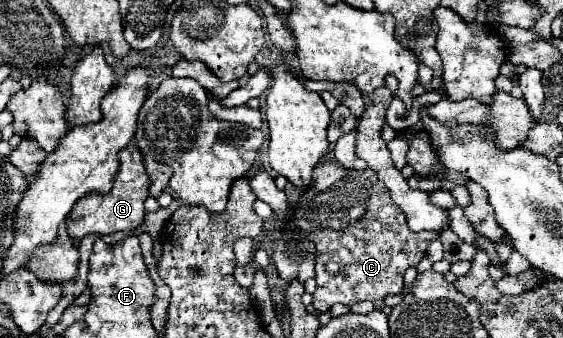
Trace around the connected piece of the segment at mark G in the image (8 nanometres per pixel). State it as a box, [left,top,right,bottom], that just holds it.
[69,145,149,239]

